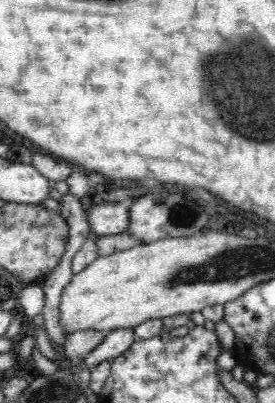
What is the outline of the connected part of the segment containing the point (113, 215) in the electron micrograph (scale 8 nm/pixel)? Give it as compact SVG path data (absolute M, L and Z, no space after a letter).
M124 200L87 204L85 209L91 232L98 236L124 233L129 227L129 208L130 203Z

